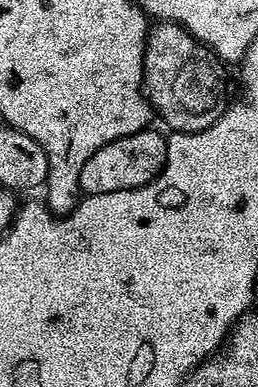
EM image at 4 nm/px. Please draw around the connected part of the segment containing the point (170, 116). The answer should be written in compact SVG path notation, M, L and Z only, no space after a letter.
M158 21L149 28L146 36L146 52L142 58L142 91L150 102L153 114L170 126L171 132L196 133L208 129L222 116L228 106L226 83L222 80L223 64L214 52L193 39L178 23Z

